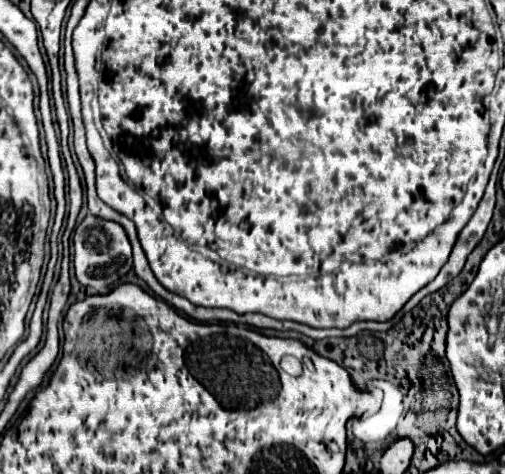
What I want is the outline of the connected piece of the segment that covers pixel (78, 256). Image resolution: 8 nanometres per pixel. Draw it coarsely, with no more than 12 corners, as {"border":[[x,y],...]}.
{"border":[[88,214],[74,228],[82,286],[106,292],[132,268],[124,228]]}

